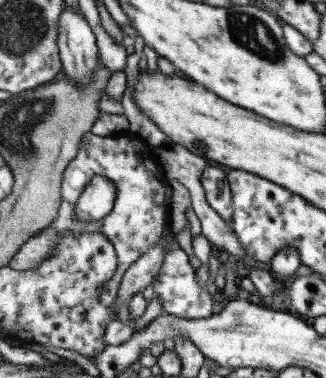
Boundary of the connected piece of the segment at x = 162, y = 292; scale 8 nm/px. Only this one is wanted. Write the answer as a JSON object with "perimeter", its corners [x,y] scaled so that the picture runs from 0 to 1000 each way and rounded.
{"perimeter":[[[540,632],[521,638],[509,651],[509,680],[497,696],[497,714],[482,728],[466,765],[497,802],[497,817],[509,831],[540,833],[558,844],[638,844],[650,839],[650,780],[647,762],[613,754],[607,728],[601,728],[604,701],[583,696],[583,683],[571,664],[546,648]]]}

